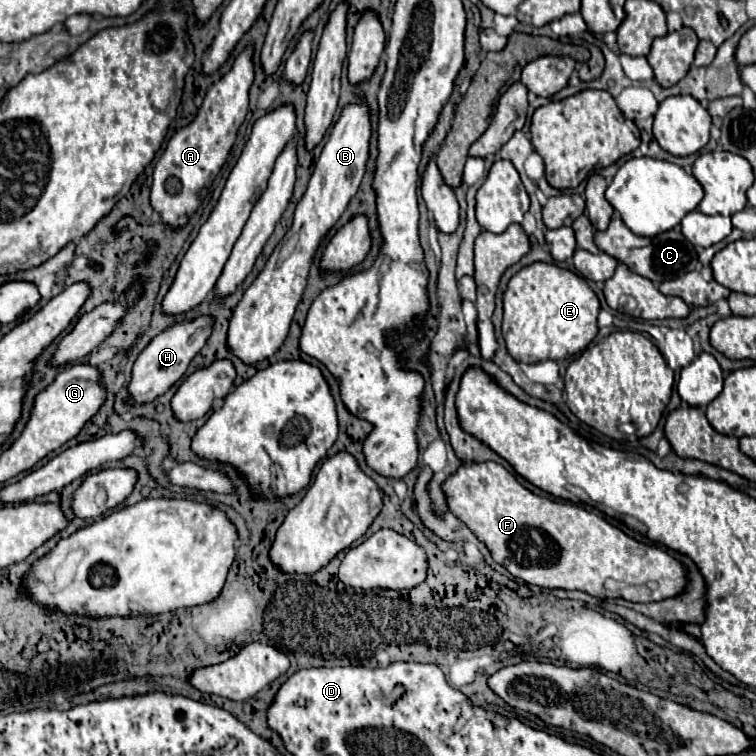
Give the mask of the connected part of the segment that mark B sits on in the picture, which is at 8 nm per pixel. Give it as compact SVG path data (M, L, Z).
M348 105L338 123L332 127L330 137L322 149L316 169L310 177L308 189L294 211L292 229L286 231L284 239L276 245L266 267L260 271L256 281L246 289L242 301L234 309L228 329L228 347L244 363L254 365L278 351L284 343L296 305L302 299L308 283L308 273L314 261L314 253L324 241L326 233L336 225L340 215L346 211L348 201L356 195L366 161L370 141L370 117L366 105Z

